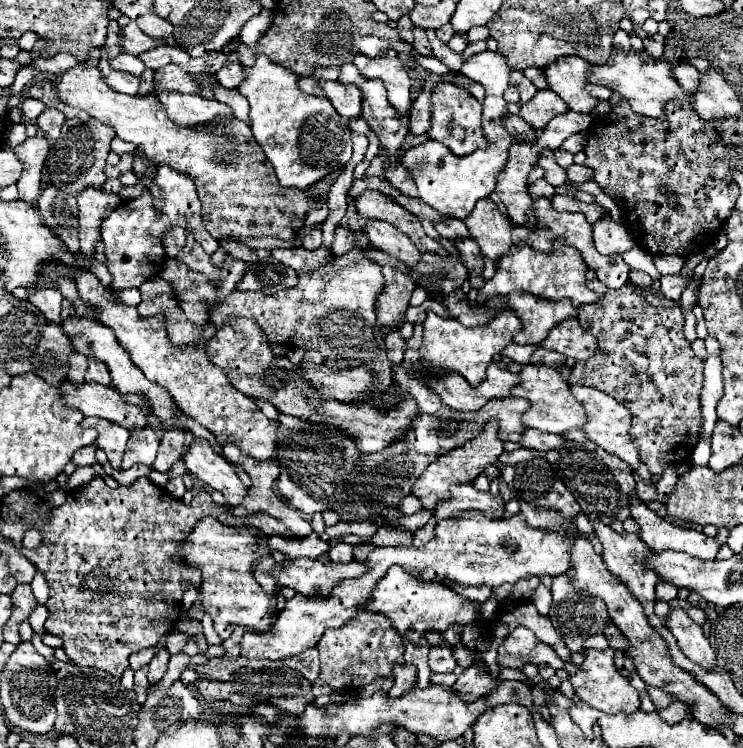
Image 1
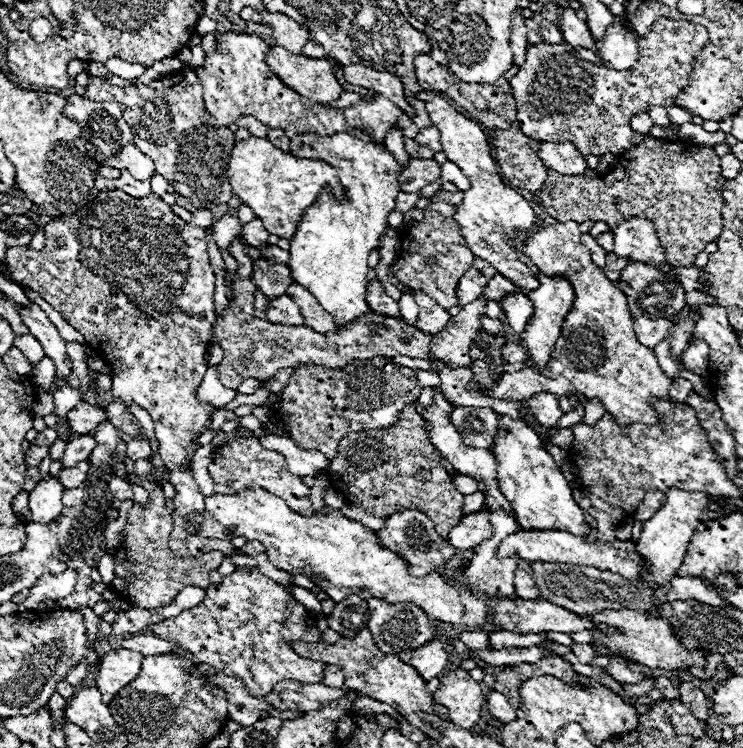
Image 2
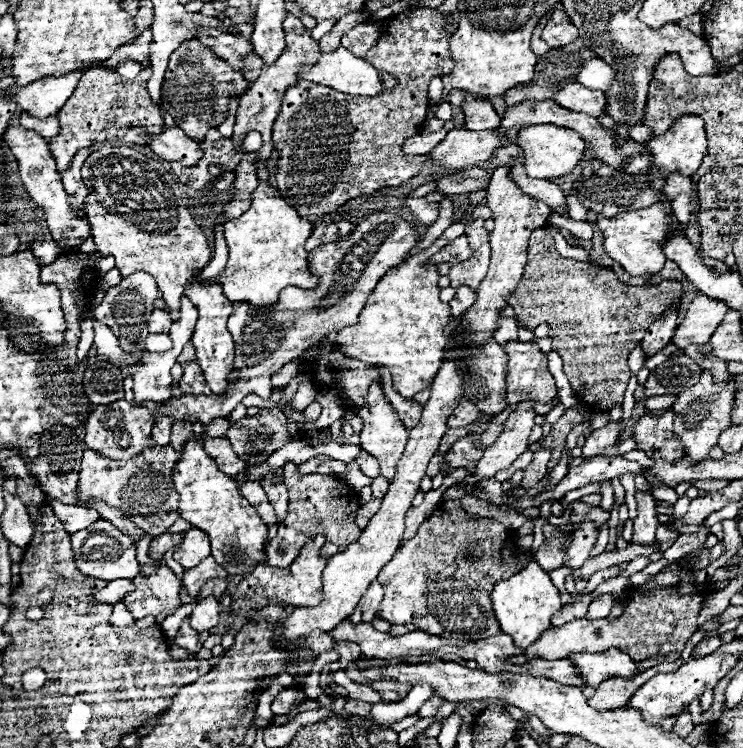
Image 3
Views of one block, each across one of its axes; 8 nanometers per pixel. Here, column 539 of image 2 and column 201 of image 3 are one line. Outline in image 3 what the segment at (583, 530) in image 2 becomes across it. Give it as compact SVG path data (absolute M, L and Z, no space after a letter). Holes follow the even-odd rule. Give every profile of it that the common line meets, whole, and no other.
M190 438L184 442L182 456L178 458L172 478L180 494L180 516L194 528L204 530L212 540L212 556L230 574L250 574L260 562L264 562L264 542L268 542L268 526L256 514L256 510L242 498L238 482L220 472L218 464L204 450L202 438Z

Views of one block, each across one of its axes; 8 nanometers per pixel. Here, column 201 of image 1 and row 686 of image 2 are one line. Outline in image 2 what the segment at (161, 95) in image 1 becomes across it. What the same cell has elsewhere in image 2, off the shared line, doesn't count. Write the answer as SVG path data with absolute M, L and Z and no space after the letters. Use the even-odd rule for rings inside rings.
M126 648L110 650L102 656L96 672L96 688L100 690L104 704L112 702L118 690L138 676L142 658L144 656L140 652L126 650Z

